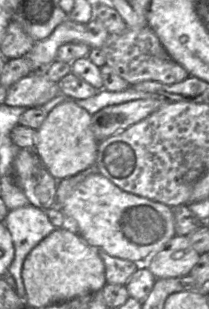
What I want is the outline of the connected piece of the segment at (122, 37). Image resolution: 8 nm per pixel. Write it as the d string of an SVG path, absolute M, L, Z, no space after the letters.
M149 26L144 28L128 27L122 34L109 34L101 49L106 58L106 65L131 86L144 81L174 84L189 76L185 68L170 57Z

